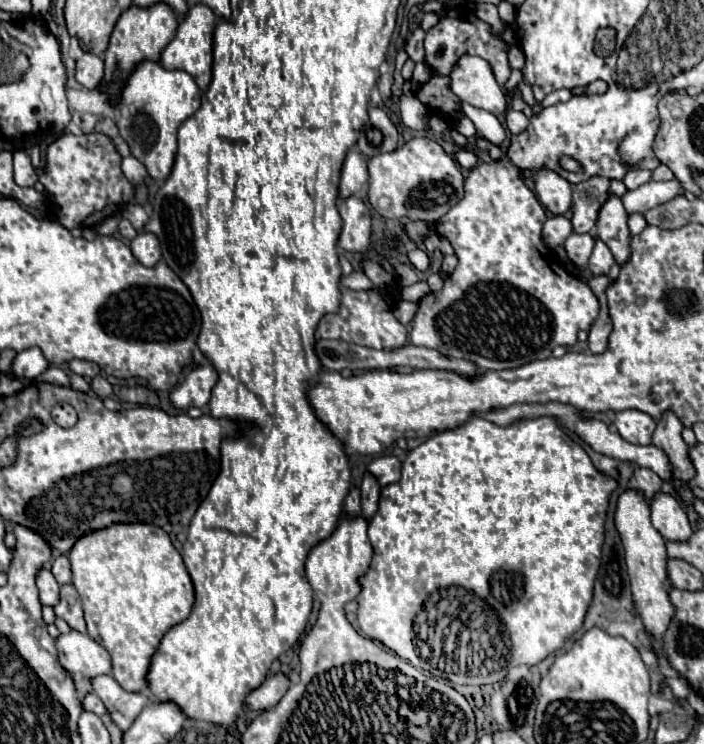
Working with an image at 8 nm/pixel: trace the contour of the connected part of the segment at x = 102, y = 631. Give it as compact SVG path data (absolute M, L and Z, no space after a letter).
M117 523L107 529L93 531L81 537L73 545L69 561L73 569L73 587L77 589L83 601L87 633L91 639L95 639L109 651L113 659L113 671L111 671L113 677L125 691L133 693L149 691L147 671L151 665L151 657L159 647L161 637L173 625L185 621L195 603L193 583L179 551L173 547L169 535L161 527L147 523L133 523L133 525Z

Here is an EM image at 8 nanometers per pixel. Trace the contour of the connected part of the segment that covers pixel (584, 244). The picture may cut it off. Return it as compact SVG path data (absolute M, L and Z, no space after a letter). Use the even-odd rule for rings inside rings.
M571 233L565 241L565 251L569 255L569 259L577 265L577 267L585 267L589 257L591 257L591 251L595 247L595 237L591 233Z

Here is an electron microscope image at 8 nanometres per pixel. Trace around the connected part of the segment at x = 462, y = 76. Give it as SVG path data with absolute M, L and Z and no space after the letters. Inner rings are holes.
M463 55L449 77L451 91L461 101L485 109L495 117L507 111L507 97L497 85L491 65L485 59Z

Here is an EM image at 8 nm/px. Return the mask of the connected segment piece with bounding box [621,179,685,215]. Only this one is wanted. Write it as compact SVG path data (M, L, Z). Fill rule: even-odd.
M671 179L671 181L649 181L633 191L627 191L623 195L623 207L625 211L631 215L631 213L645 213L661 203L667 203L671 201L673 197L677 195L683 195L683 187L677 179Z

